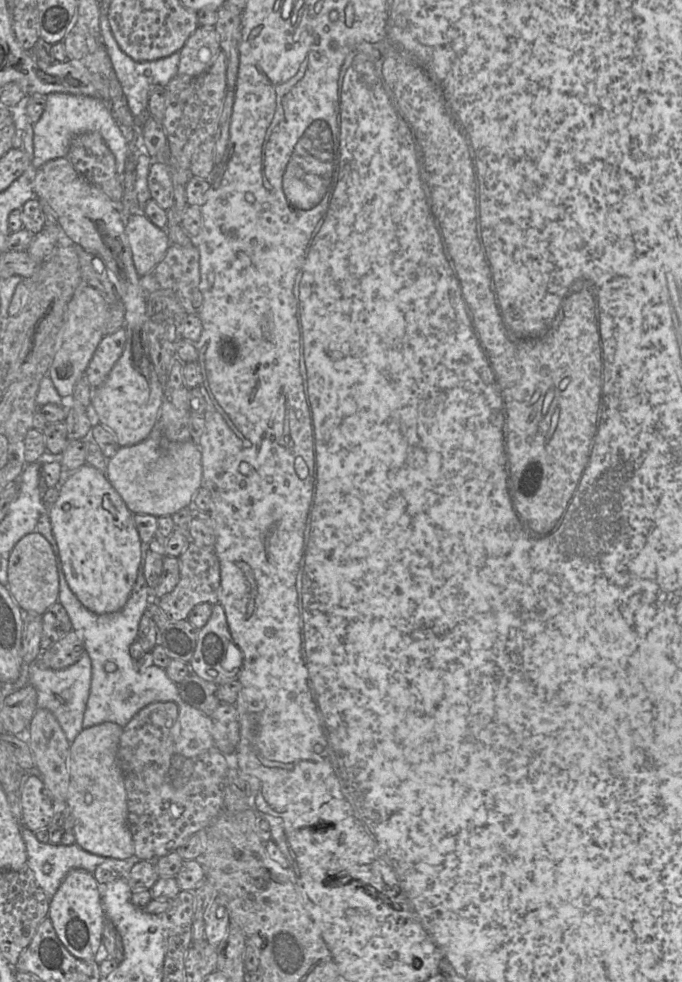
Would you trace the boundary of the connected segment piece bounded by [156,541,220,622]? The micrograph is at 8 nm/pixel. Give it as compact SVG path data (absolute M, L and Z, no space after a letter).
M190 541L178 558L180 579L176 587L156 602L170 622L187 620L191 610L202 603L219 603L220 565L214 550L203 549Z

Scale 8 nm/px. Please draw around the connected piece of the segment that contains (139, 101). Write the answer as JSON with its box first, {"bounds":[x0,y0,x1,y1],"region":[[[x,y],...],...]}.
{"bounds":[99,8,180,118],"region":[[[100,8],[99,19],[102,39],[111,60],[113,70],[127,99],[131,114],[137,118],[143,111],[148,109],[148,98],[151,87],[154,85],[166,87],[170,80],[177,75],[180,59],[179,52],[175,52],[170,56],[158,60],[144,62],[134,61],[120,49],[112,35],[108,21],[108,9]]]}

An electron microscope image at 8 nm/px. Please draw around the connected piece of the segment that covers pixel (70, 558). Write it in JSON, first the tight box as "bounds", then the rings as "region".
{"bounds":[48,463,148,614],"region":[[[87,463],[61,484],[59,497],[48,512],[66,582],[81,604],[95,614],[108,614],[122,609],[134,587],[142,555],[148,545],[142,544],[133,515],[106,474]]]}

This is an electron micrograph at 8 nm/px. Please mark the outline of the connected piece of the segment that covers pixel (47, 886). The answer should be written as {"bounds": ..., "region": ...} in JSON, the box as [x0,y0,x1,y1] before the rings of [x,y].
{"bounds":[20,825,140,903],"region":[[[20,825],[20,833],[26,845],[26,865],[32,870],[37,885],[42,889],[46,898],[49,900],[49,903],[53,899],[61,882],[71,870],[83,869],[90,873],[93,873],[97,869],[97,867],[104,867],[110,868],[119,876],[127,876],[132,866],[136,862],[140,861],[135,856],[124,860],[101,857],[85,851],[77,844],[73,844],[70,846],[50,843],[43,844],[37,840],[37,838],[35,837],[35,833],[29,830],[25,825]]]}

